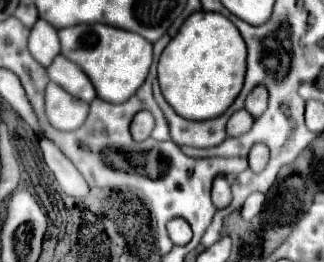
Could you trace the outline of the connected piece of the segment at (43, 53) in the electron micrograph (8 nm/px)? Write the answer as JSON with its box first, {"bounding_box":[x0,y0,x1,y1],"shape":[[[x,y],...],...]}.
{"bounding_box":[28,20,60,66],"shape":[[[38,20],[30,30],[28,50],[36,62],[40,62],[42,66],[48,66],[54,60],[54,56],[58,56],[60,52],[58,32],[54,30],[54,26],[50,26],[44,20]]]}

